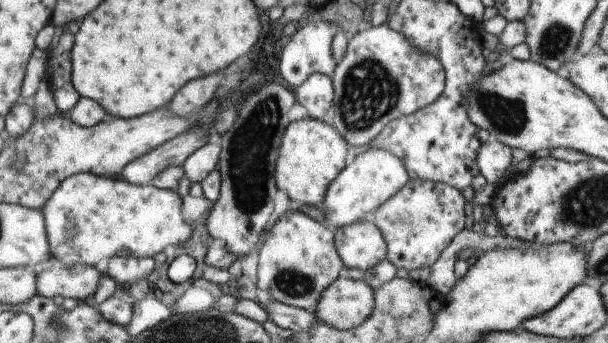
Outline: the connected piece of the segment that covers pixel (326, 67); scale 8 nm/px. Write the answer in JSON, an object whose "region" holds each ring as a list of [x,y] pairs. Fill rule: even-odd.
{"region":[[[318,17],[307,21],[294,31],[279,54],[279,74],[291,88],[297,88],[310,74],[321,73],[331,77],[336,65],[331,43],[339,26],[334,22],[323,21]]]}

